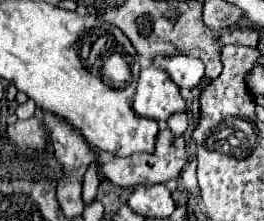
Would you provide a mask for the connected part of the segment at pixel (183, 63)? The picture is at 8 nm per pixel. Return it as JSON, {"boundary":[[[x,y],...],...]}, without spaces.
{"boundary":[[[171,56],[163,58],[163,68],[173,78],[181,90],[193,90],[205,78],[205,68],[197,58],[191,56]]]}

